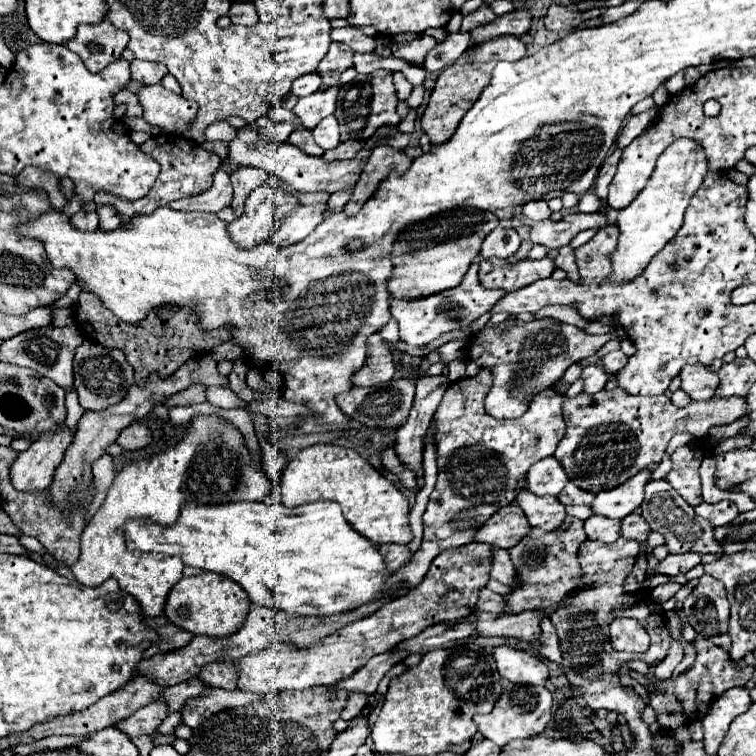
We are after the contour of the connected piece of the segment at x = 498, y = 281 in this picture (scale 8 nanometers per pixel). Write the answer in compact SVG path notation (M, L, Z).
M491 257L481 261L479 279L481 279L481 285L487 289L503 287L505 291L517 291L539 279L551 277L555 269L557 265L549 257L543 257L539 261L533 261L533 259L507 261Z

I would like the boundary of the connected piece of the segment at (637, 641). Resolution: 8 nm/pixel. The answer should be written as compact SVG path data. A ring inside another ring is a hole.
M619 619L609 627L609 641L615 651L643 653L649 649L649 635L635 619Z

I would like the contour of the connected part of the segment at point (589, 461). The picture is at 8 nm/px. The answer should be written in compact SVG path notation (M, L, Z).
M607 391L593 395L581 393L563 403L567 431L553 455L579 489L599 493L619 487L643 469L655 469L675 433L695 433L697 437L705 437L709 427L733 423L743 417L745 405L743 397L715 397L709 401L691 401L687 407L679 409L667 395L639 397L621 393L619 397L609 397Z

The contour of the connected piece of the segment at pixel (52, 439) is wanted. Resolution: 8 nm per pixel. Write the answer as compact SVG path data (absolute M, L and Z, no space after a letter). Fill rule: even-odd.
M61 425L59 433L47 433L29 445L27 451L21 451L11 467L11 483L17 491L41 491L51 485L53 471L63 461L67 447L73 441L73 433Z

